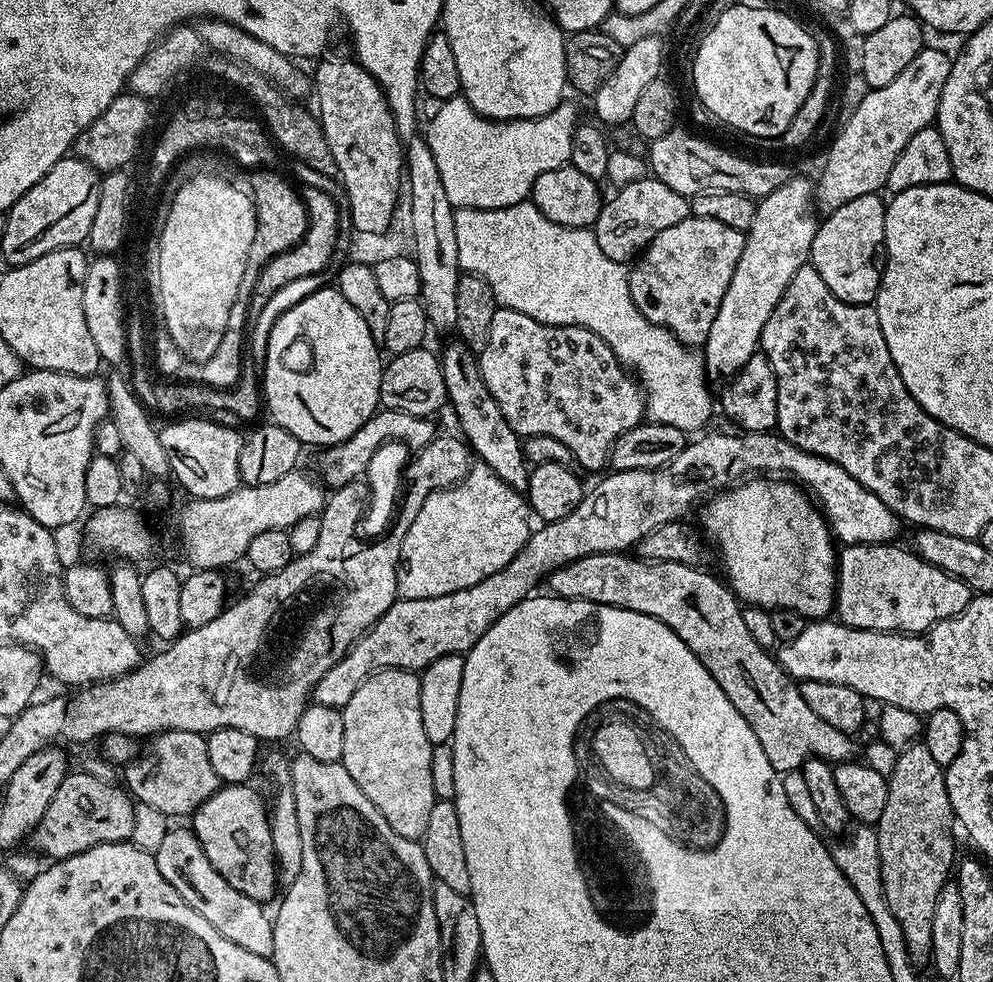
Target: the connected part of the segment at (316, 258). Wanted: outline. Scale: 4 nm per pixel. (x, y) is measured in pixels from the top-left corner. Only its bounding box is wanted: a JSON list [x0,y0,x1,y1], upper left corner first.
[253,188,339,314]

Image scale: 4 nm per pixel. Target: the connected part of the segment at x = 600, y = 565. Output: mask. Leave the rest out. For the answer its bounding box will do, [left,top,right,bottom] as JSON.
[546,552,858,774]

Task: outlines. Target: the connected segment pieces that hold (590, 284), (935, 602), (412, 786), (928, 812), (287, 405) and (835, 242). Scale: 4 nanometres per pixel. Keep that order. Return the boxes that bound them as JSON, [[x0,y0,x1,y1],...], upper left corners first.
[[454,202,714,434],[834,544,974,634],[342,668,437,841],[874,742,957,966],[262,286,382,446],[811,194,885,304]]

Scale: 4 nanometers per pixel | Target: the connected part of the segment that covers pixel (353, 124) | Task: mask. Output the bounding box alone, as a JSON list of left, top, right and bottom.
[314,60,405,236]

